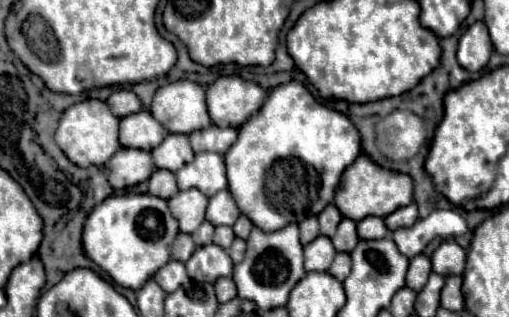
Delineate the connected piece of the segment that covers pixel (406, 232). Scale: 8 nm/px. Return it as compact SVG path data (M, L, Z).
M434 209L426 219L418 219L408 229L392 231L392 241L408 259L422 253L434 237L458 237L468 231L464 217L454 209Z

